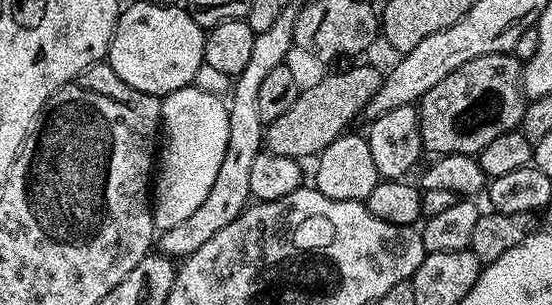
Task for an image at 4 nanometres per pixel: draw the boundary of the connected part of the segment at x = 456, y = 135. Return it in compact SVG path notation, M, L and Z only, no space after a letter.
M493 53L482 55L473 61L465 61L445 81L437 81L429 93L425 93L417 104L419 113L419 132L424 152L432 156L440 155L474 155L489 145L489 141L497 141L505 133L516 130L523 121L525 96L521 82L521 63L511 53Z

